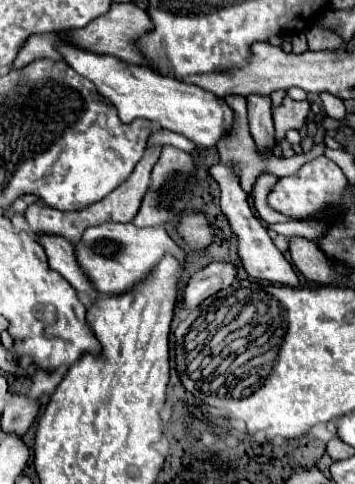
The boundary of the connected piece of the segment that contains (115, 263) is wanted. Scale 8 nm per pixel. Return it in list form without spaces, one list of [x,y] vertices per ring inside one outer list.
[[[103,223],[99,227],[89,227],[83,233],[81,243],[75,245],[79,265],[85,269],[87,277],[99,293],[121,295],[131,291],[139,281],[147,279],[155,265],[169,253],[181,267],[187,265],[187,253],[165,233],[163,227],[135,227],[133,223]]]

